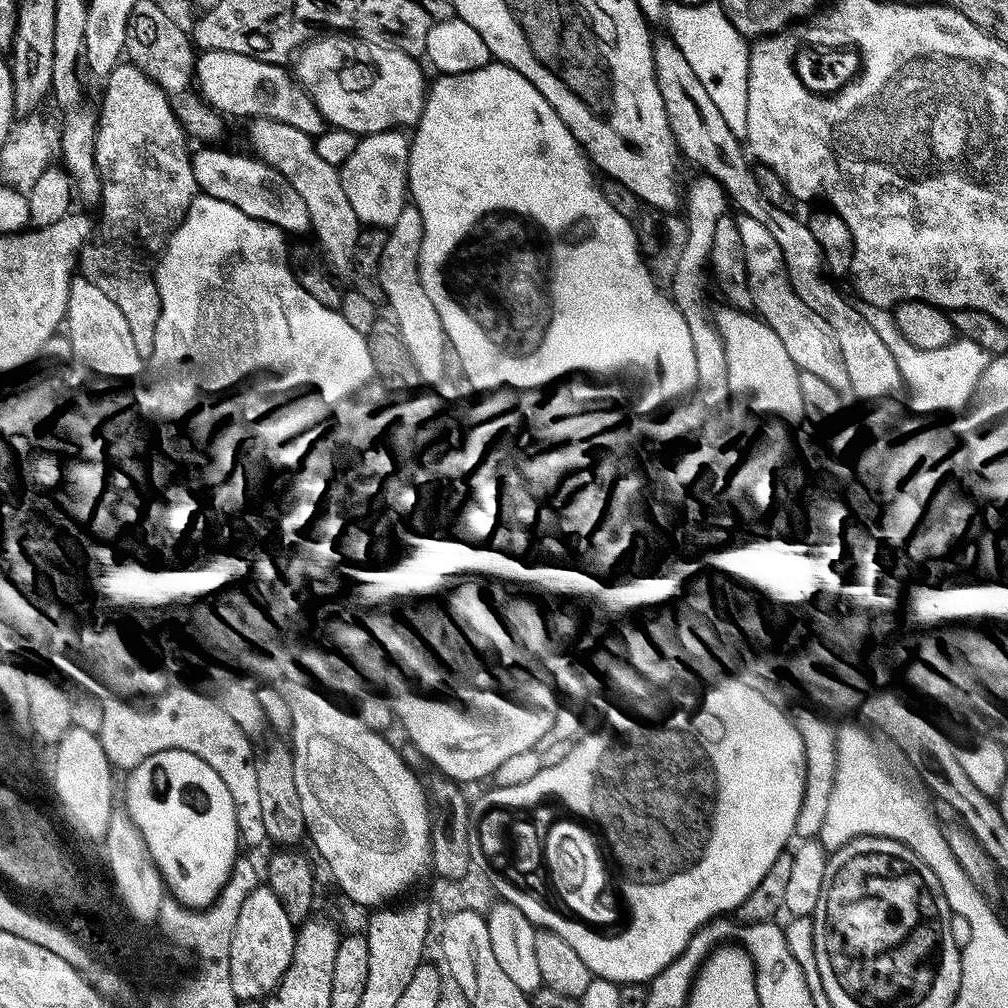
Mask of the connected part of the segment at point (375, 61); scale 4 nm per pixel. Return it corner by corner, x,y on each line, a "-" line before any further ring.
324,34
321,40
309,40
300,49
295,60
296,83
303,86
314,106
331,127
367,134
408,130
419,124
420,115
424,113
426,80
424,84
424,72
419,64
421,61
417,57
406,55
402,49
393,48
383,42
373,42
368,38
353,38
348,34

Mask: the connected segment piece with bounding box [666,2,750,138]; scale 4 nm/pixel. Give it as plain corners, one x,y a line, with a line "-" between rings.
723,3
716,4
672,4
666,8
666,25
670,31
670,39
676,43
678,50
686,54
686,62
694,66
694,74
706,86
706,94
714,101
714,106
718,106
718,111
722,114
722,119
726,126
737,138
747,137
746,130
746,102
748,101
748,54
750,51
749,41
732,24
732,18
724,10

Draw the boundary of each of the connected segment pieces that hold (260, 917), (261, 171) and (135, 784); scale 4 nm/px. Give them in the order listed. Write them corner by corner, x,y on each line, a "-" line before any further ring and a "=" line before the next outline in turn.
257,886
247,896
242,909
238,910
230,942
230,982
237,1001
260,1000
276,990
294,958
296,933
297,927
271,888
=
200,146
197,152
195,149
191,153
196,186
203,195
230,202
230,206
238,206
242,214
250,214
250,218
273,224
285,234
307,233
311,229
310,210
306,210
306,202
302,202
298,190
294,190
281,172
255,155
239,156
236,152
223,152
216,147
220,146
=
177,748
148,756
138,766
130,769
127,776
122,808
145,842
147,859
160,873
167,891
185,908
207,908
216,901
216,895
224,888
232,873
238,859
236,843
239,845
242,840
236,823
236,807
230,798
230,790
226,790
226,782
222,782
218,773
211,766
206,766
206,762
198,758
198,754

